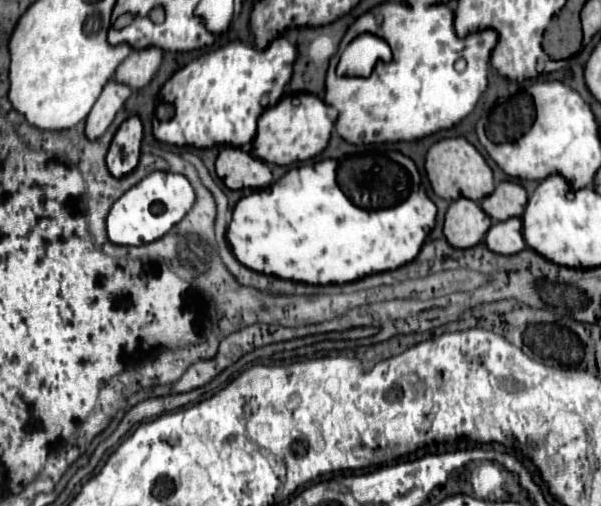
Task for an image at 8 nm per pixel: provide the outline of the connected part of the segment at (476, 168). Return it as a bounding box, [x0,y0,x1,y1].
[425,137,493,201]

